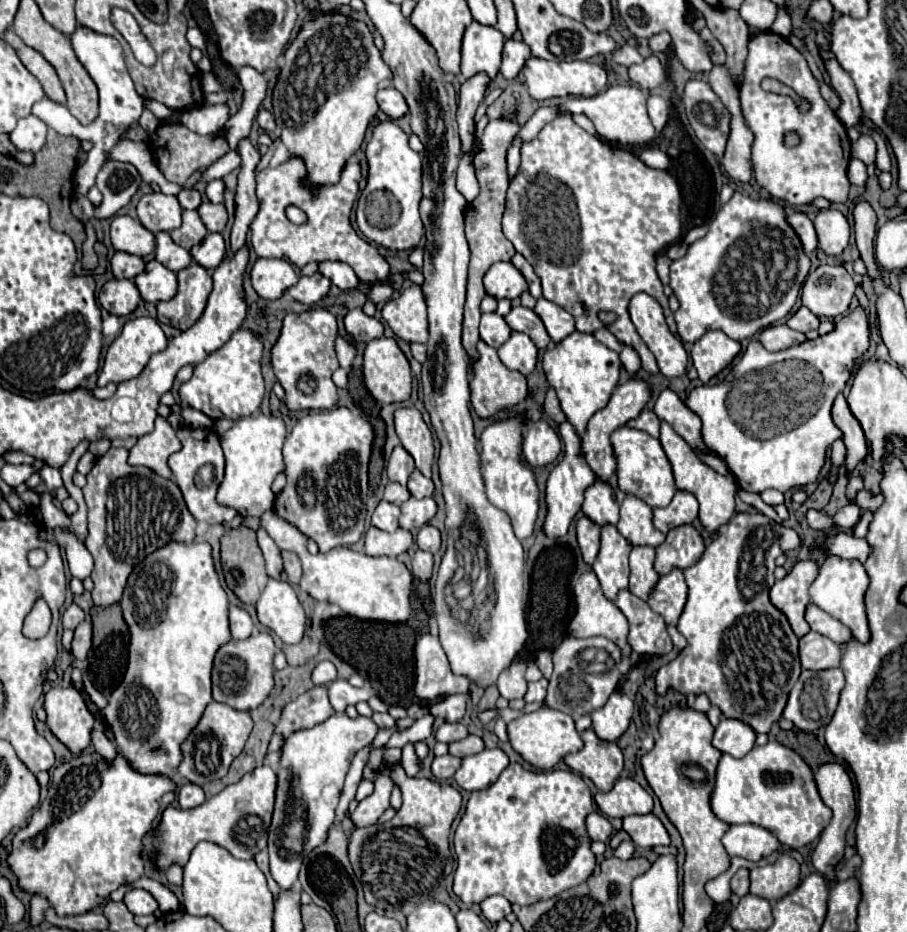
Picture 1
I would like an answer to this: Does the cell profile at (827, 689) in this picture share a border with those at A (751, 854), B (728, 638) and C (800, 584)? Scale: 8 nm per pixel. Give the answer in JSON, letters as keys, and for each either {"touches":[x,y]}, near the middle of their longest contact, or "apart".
{"A":"apart","B":{"touches":[790,691]},"C":"apart"}

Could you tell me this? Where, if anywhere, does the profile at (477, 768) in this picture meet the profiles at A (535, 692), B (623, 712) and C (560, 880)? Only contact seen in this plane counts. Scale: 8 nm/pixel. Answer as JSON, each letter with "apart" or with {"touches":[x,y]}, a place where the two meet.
{"A":"apart","B":"apart","C":{"touches":[493,783]}}

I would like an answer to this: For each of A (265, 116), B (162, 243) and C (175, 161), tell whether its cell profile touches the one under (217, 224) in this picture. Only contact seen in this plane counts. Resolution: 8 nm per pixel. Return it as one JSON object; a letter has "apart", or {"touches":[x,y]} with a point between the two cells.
{"A":"apart","B":"apart","C":"apart"}

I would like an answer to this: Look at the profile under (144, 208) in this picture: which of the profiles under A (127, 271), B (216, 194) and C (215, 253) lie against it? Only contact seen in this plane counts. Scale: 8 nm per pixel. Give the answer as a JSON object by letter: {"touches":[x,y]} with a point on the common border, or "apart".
{"A":"apart","B":"apart","C":"apart"}

